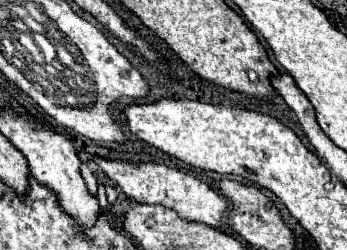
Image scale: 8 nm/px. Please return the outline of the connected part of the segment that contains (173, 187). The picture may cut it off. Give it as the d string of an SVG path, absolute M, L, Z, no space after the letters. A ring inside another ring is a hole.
M83 150L78 153L78 156L82 163L92 160L99 165L99 168L121 188L121 192L125 192L135 202L163 204L165 208L179 212L181 218L203 222L213 228L221 226L227 200L219 192L211 190L205 182L191 176L189 172L183 172L159 162L129 162L129 160L117 160L117 158L101 158Z

